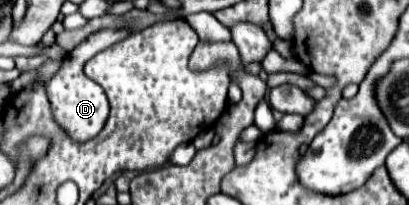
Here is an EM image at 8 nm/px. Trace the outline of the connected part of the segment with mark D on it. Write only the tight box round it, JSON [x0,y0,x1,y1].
[45,30,129,142]

